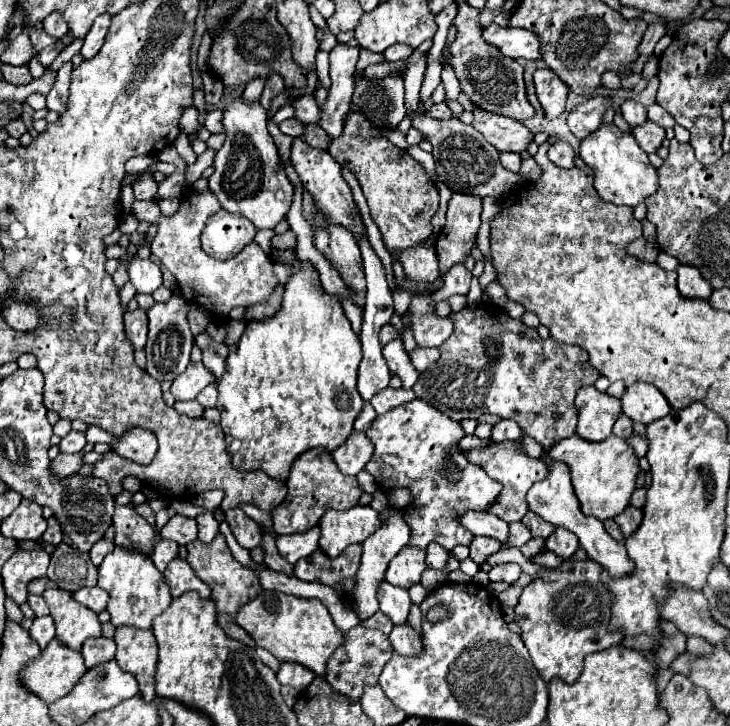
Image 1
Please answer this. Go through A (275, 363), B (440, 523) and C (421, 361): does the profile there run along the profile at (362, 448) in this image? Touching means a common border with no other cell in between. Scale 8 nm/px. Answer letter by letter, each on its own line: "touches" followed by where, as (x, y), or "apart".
A: touches (344, 441)
B: touches (372, 448)
C: apart

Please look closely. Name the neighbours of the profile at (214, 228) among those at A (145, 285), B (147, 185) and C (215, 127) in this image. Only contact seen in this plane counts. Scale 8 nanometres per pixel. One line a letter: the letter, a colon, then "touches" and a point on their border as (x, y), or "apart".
A: apart
B: apart
C: apart

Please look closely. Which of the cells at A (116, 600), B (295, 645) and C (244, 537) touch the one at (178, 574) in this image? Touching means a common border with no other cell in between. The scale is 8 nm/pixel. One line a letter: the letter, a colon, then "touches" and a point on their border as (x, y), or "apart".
A: touches (167, 585)
B: apart
C: apart

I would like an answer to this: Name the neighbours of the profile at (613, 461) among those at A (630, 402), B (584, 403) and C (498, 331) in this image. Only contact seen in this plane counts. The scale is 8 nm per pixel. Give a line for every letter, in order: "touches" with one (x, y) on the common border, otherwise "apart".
A: apart
B: touches (592, 441)
C: touches (560, 439)

